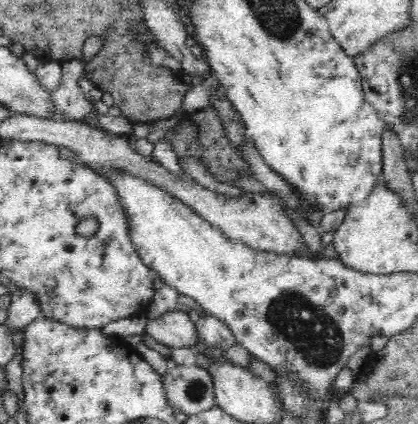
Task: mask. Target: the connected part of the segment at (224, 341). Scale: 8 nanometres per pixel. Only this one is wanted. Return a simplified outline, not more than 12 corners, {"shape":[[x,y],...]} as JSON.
{"shape":[[208,311],[195,326],[201,341],[226,350],[237,344],[230,326]]}

